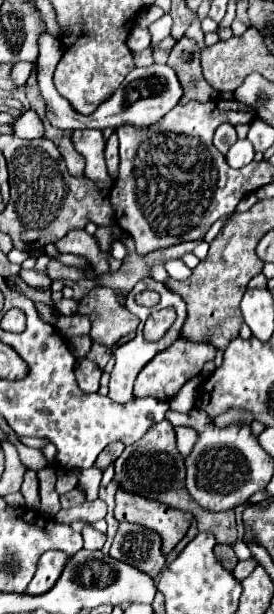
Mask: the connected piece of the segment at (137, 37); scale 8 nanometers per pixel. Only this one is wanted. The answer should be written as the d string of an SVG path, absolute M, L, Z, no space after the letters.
M135 26L133 32L127 36L127 46L129 46L131 52L141 52L141 50L149 48L149 46L151 46L151 36L149 36L149 32L147 32L145 28Z

